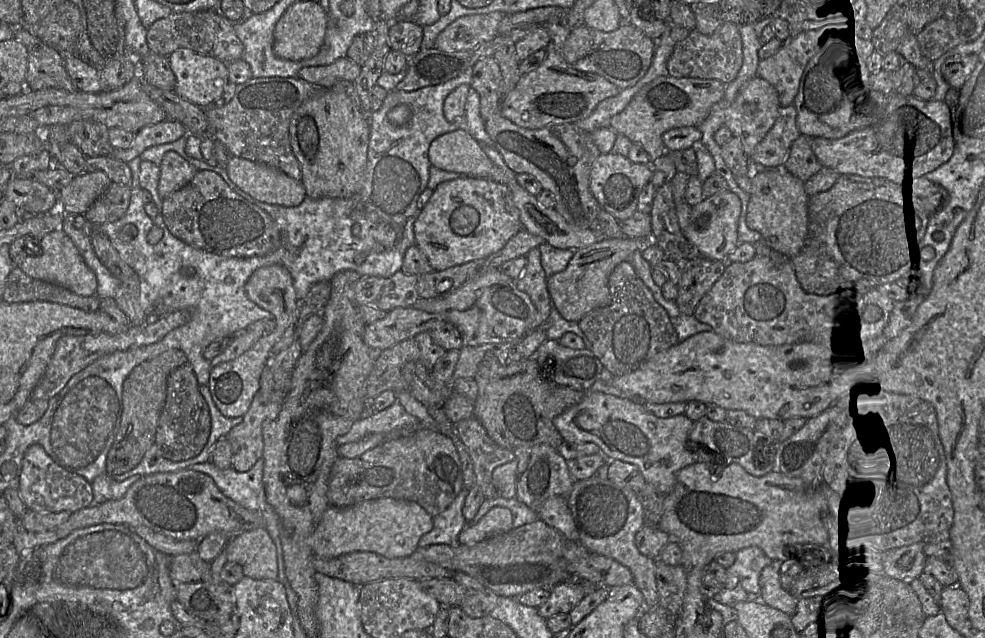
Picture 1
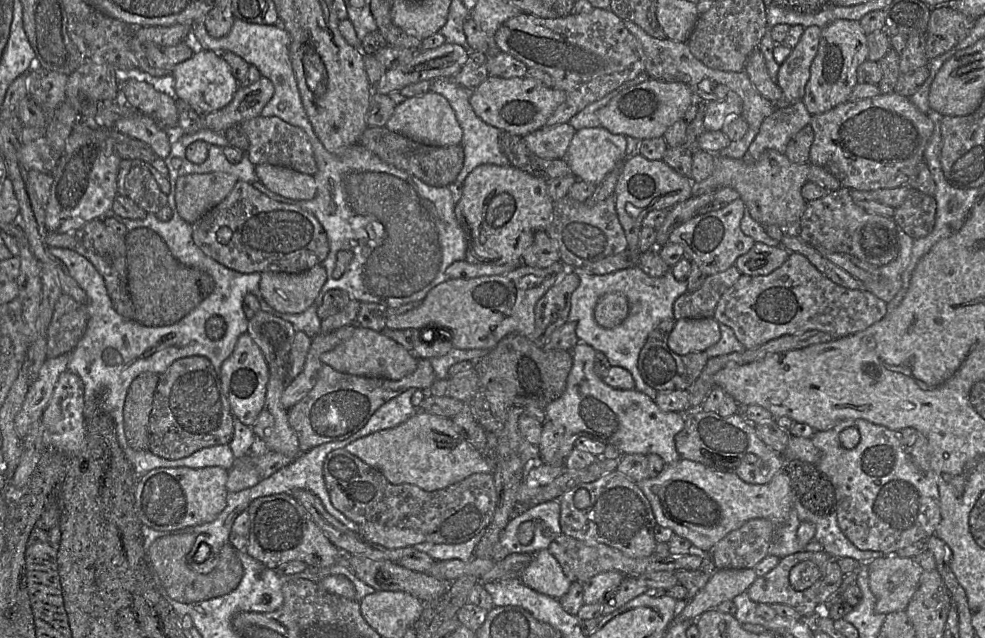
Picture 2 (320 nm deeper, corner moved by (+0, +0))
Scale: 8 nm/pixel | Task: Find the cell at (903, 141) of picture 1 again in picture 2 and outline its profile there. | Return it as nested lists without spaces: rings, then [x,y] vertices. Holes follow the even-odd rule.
[[[879,94],[846,101],[833,109],[813,115],[810,124],[814,141],[809,162],[829,171],[842,187],[875,191],[909,185],[934,130],[929,116],[909,99],[897,94]]]

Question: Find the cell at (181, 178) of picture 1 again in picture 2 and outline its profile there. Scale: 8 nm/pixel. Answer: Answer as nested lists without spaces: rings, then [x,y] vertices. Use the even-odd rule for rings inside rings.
[[[223,172],[195,173],[177,178],[175,204],[182,219],[190,224],[221,203],[238,179]]]

